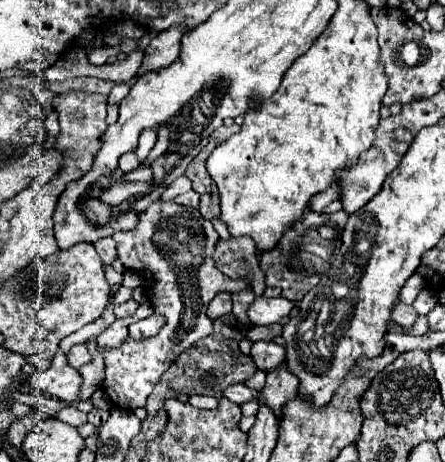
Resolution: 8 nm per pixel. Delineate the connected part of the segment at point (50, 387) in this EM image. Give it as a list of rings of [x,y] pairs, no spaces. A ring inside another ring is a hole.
[[[56,353],[52,359],[52,365],[48,371],[34,373],[30,379],[32,387],[44,395],[52,395],[64,401],[78,401],[80,397],[80,385],[82,375],[78,369],[74,369],[64,353]]]

